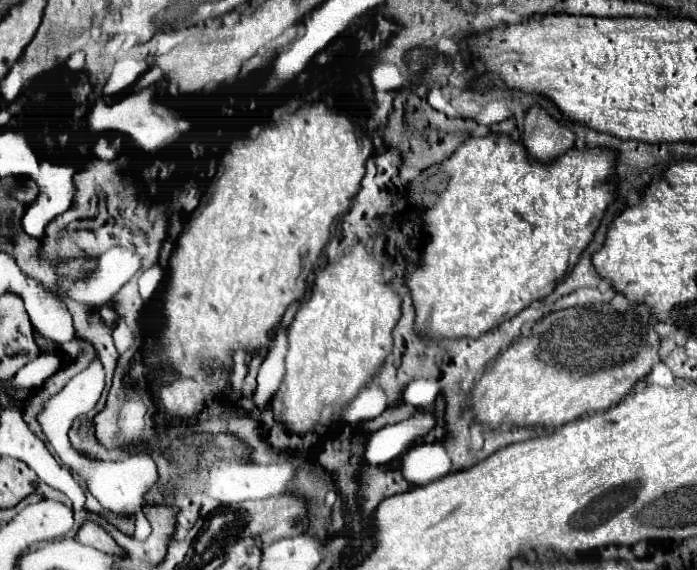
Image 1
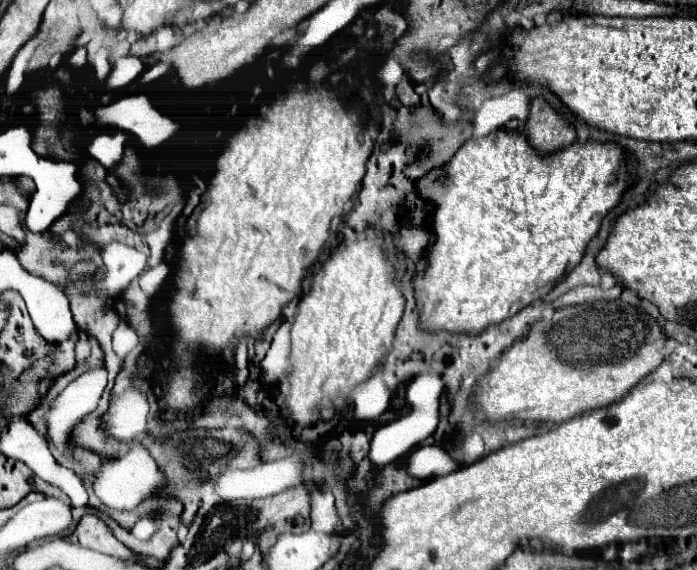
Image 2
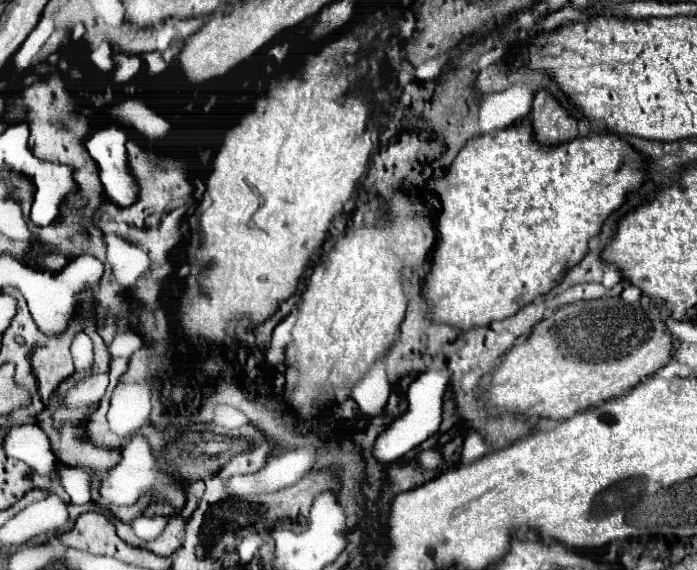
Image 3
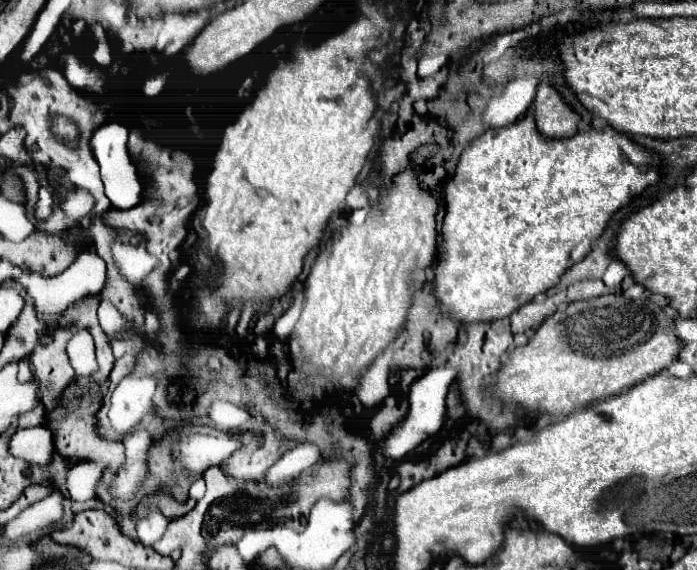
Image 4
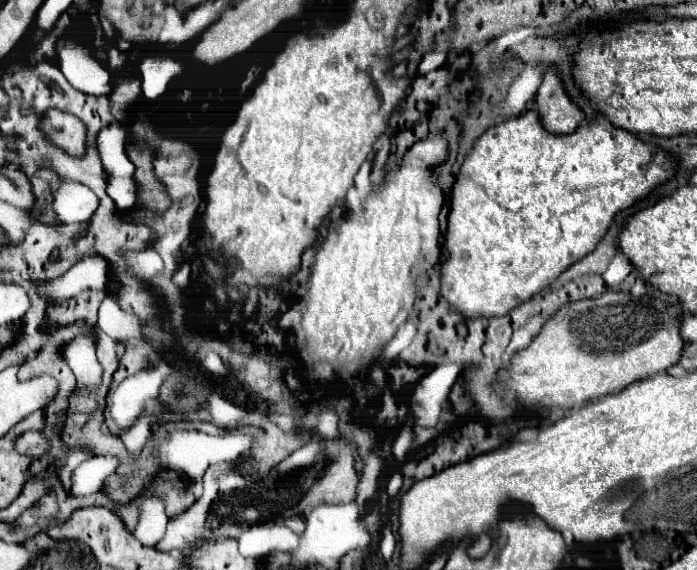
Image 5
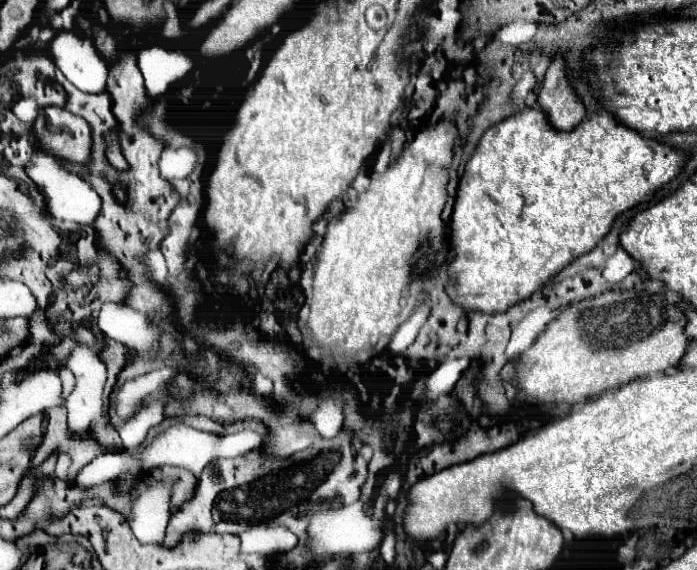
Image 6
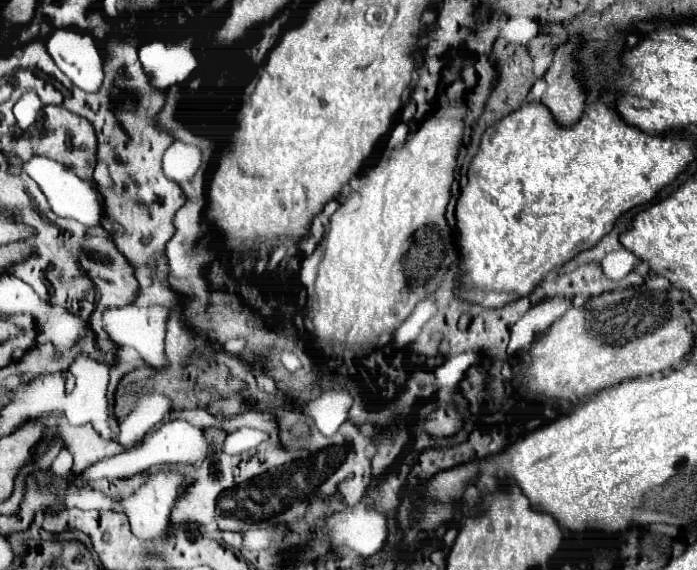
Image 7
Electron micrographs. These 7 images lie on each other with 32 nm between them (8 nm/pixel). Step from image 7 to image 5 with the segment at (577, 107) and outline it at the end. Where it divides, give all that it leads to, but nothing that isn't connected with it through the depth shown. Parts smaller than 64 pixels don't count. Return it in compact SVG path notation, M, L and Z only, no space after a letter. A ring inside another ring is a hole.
M554 70L544 74L536 94L536 108L542 128L550 134L572 134L578 128L578 122L584 118L584 114L564 94Z

